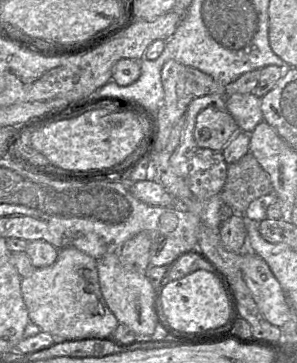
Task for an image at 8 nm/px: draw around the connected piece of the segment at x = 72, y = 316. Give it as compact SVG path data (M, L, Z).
M74 247L58 250L58 258L52 265L36 268L30 276L21 280L21 294L28 310L29 321L37 324L41 331L50 333L55 343L86 338L108 339L119 322L102 295L97 260Z

